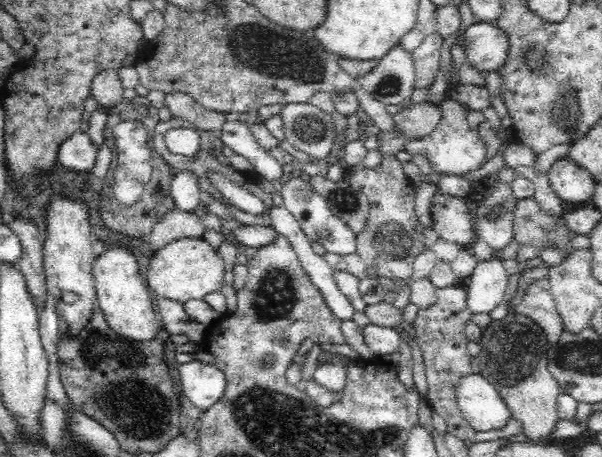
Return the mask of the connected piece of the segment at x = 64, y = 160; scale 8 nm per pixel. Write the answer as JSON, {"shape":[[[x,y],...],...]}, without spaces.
{"shape":[[[77,130],[67,140],[64,140],[56,155],[57,164],[65,172],[85,172],[94,168],[99,150],[90,141],[86,132]]]}

